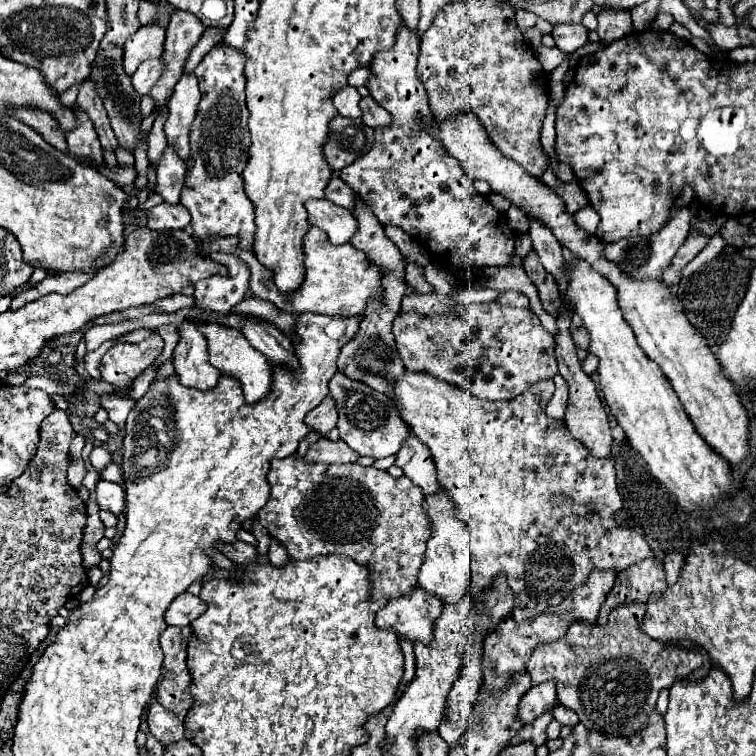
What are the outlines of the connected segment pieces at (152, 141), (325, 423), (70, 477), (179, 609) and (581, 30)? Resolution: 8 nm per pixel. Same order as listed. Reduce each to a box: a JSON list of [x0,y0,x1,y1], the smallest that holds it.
[[147,106,169,164],[305,396,337,436],[67,460,85,488],[165,592,205,626],[551,24,587,54]]

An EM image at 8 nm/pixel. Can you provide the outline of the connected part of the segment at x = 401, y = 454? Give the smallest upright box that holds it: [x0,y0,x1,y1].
[395,434,439,494]

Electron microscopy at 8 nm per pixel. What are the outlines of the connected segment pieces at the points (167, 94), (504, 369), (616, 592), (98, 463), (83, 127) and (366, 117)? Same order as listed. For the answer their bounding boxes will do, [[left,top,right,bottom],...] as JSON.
[[149,10,205,112],[393,302,557,400],[597,558,667,624],[91,446,111,481],[65,106,103,164],[359,96,391,128]]

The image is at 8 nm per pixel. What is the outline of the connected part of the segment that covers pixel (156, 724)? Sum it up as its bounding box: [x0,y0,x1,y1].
[147,702,185,744]

